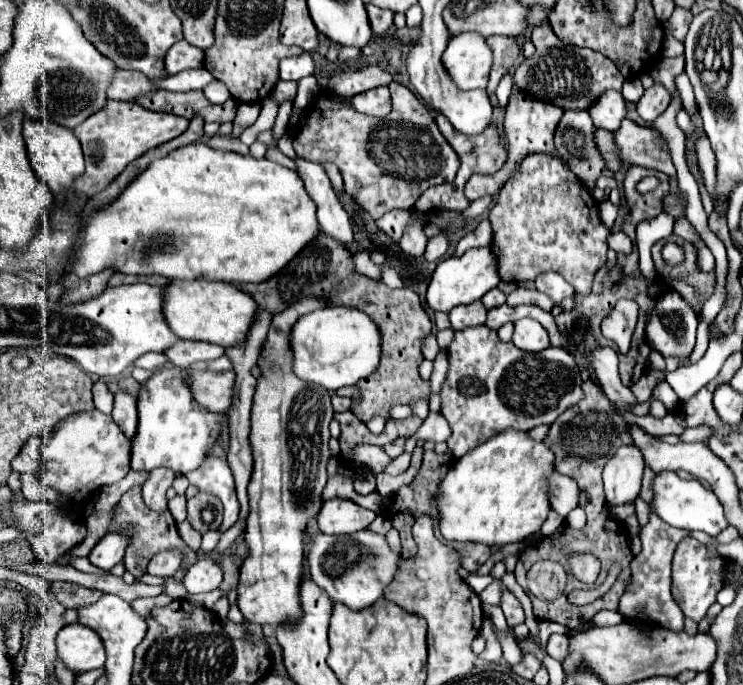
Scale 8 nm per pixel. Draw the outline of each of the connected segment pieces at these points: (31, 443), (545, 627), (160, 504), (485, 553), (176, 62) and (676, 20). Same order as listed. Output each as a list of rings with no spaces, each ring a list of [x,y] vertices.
[[[30,436],[26,440],[26,444],[22,446],[20,454],[12,460],[12,468],[16,472],[32,472],[36,474],[36,470],[40,470],[40,446],[44,444],[44,440],[40,436]]]
[[[542,620],[540,622],[540,638],[542,638],[542,644],[546,644],[546,640],[550,638],[550,634],[554,634],[554,632],[568,634],[570,628],[568,626],[562,626],[562,624],[556,624],[556,622],[548,622],[548,620]]]
[[[152,470],[142,488],[142,498],[150,510],[166,512],[166,490],[172,486],[174,478],[176,476],[172,474],[172,470]]]
[[[451,542],[449,546],[454,547],[457,551],[462,551],[462,567],[470,572],[476,572],[488,558],[490,558],[490,550],[488,546],[472,546],[472,542],[459,543]]]
[[[180,40],[176,42],[168,54],[166,54],[166,70],[168,74],[178,74],[182,70],[200,68],[204,62],[204,52],[200,52],[196,46]]]
[[[676,6],[674,12],[672,12],[672,16],[670,16],[670,20],[668,20],[668,32],[670,32],[674,38],[684,40],[684,38],[686,38],[686,32],[688,32],[688,26],[690,26],[690,22],[692,22],[692,18],[694,18],[694,16],[692,16],[690,10]]]

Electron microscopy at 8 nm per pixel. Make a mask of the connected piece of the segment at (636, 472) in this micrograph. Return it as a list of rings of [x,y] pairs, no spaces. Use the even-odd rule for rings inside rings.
[[[622,446],[604,468],[604,492],[610,506],[632,504],[642,488],[644,460],[636,446]]]

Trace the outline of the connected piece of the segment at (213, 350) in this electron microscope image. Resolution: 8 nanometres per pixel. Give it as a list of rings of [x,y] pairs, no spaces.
[[[180,340],[172,350],[164,352],[172,364],[188,366],[198,360],[216,360],[224,354],[222,346],[216,344],[206,344],[206,342],[190,342],[190,340]]]

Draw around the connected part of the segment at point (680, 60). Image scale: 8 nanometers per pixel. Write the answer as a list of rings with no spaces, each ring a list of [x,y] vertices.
[[[684,56],[664,58],[662,64],[660,64],[656,70],[652,70],[650,74],[652,74],[654,80],[662,82],[670,92],[674,92],[674,78],[676,78],[680,72],[684,72],[684,64],[686,64]]]

